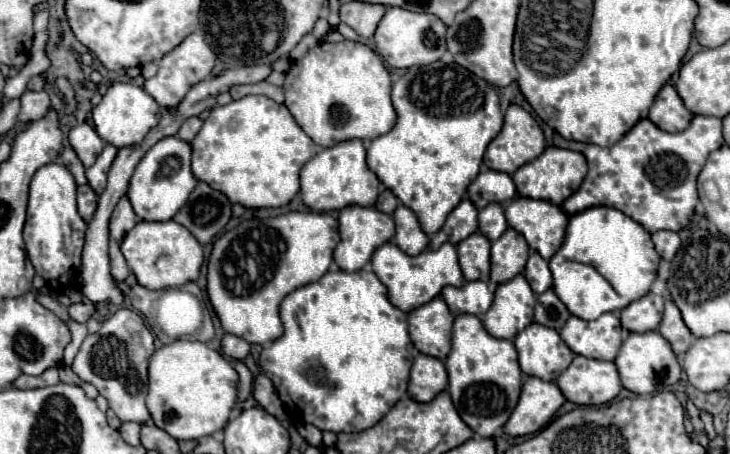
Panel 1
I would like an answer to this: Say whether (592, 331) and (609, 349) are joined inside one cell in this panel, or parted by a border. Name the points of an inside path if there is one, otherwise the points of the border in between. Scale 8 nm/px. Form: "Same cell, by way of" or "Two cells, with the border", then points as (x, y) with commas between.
Same cell, by way of (597, 342)

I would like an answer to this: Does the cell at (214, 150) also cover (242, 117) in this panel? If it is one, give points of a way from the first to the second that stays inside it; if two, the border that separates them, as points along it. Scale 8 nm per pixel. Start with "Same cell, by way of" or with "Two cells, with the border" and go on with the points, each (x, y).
Same cell, by way of (230, 152)

